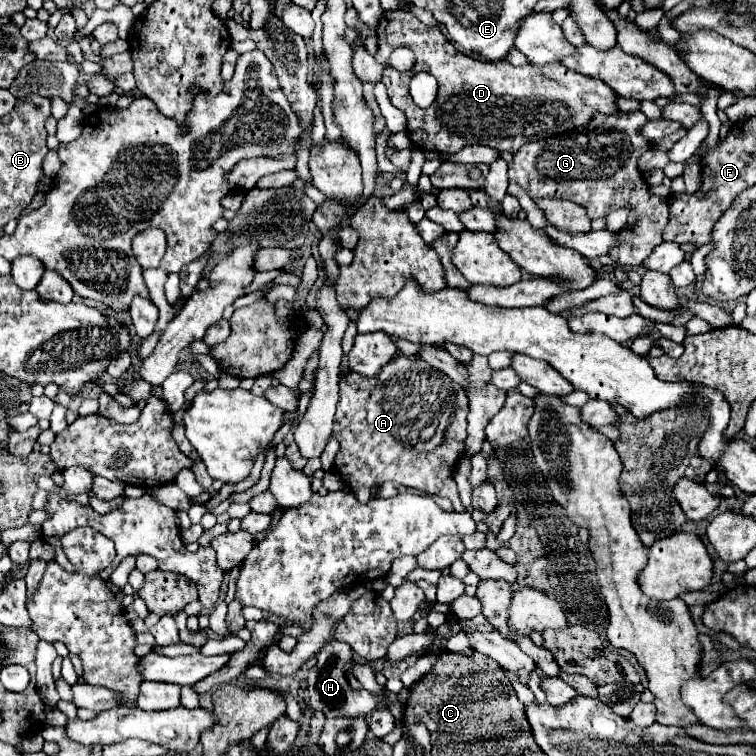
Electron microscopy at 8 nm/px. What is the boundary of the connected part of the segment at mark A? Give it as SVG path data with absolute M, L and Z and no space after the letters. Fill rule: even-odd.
M396 358L384 366L376 378L364 378L350 372L340 380L340 402L332 432L340 442L340 450L334 458L334 470L356 492L360 502L370 500L372 486L392 480L426 494L450 498L454 510L464 512L452 478L452 466L456 466L464 454L466 416L468 398L462 386L420 358ZM432 392L436 392L436 400L428 400ZM444 406L448 406L448 412ZM424 408L430 438L424 438Z

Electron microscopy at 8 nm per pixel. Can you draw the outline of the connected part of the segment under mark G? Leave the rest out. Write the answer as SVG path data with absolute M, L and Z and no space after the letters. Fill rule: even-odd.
M614 112L614 114L594 114L592 120L584 126L578 126L566 134L552 136L546 140L530 142L524 144L520 152L514 154L514 162L510 164L508 176L510 180L516 180L530 198L560 198L560 200L570 200L582 208L586 208L586 214L590 220L608 216L612 210L618 208L630 208L626 226L622 232L616 232L616 242L608 250L608 256L618 264L618 266L630 266L638 268L648 254L662 244L662 230L668 222L669 208L668 200L648 192L648 184L638 172L638 158L646 150L648 142L640 138L640 126L644 126L648 118L640 112Z

